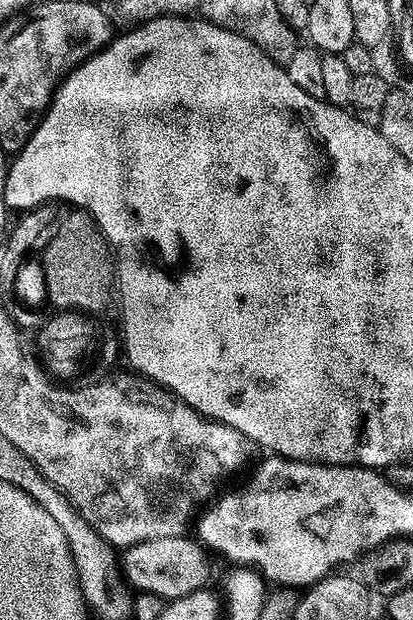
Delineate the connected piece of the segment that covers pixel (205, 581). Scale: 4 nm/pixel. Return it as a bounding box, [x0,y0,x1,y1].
[120,535,211,599]

